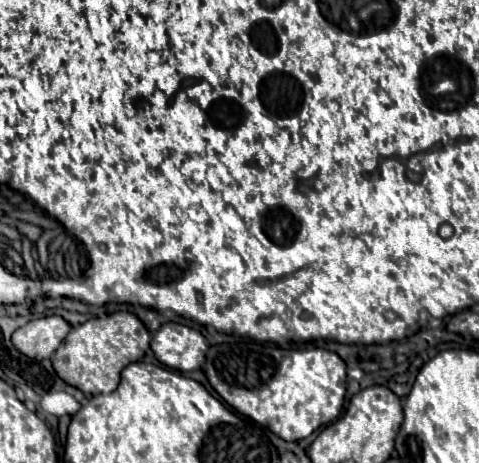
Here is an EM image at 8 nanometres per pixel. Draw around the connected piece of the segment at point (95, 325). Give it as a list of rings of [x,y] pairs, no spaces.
[[[113,312],[105,318],[91,318],[73,326],[53,356],[53,368],[63,382],[85,394],[107,394],[117,388],[119,374],[125,366],[143,360],[149,342],[149,330],[133,312]]]

